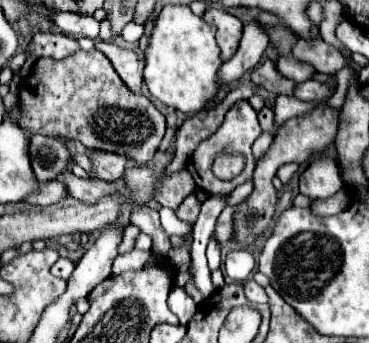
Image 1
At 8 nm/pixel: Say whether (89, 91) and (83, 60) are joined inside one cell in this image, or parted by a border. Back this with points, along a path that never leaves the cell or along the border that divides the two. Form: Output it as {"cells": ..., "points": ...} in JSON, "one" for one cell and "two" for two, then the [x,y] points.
{"cells":"one","points":[[87,76]]}

